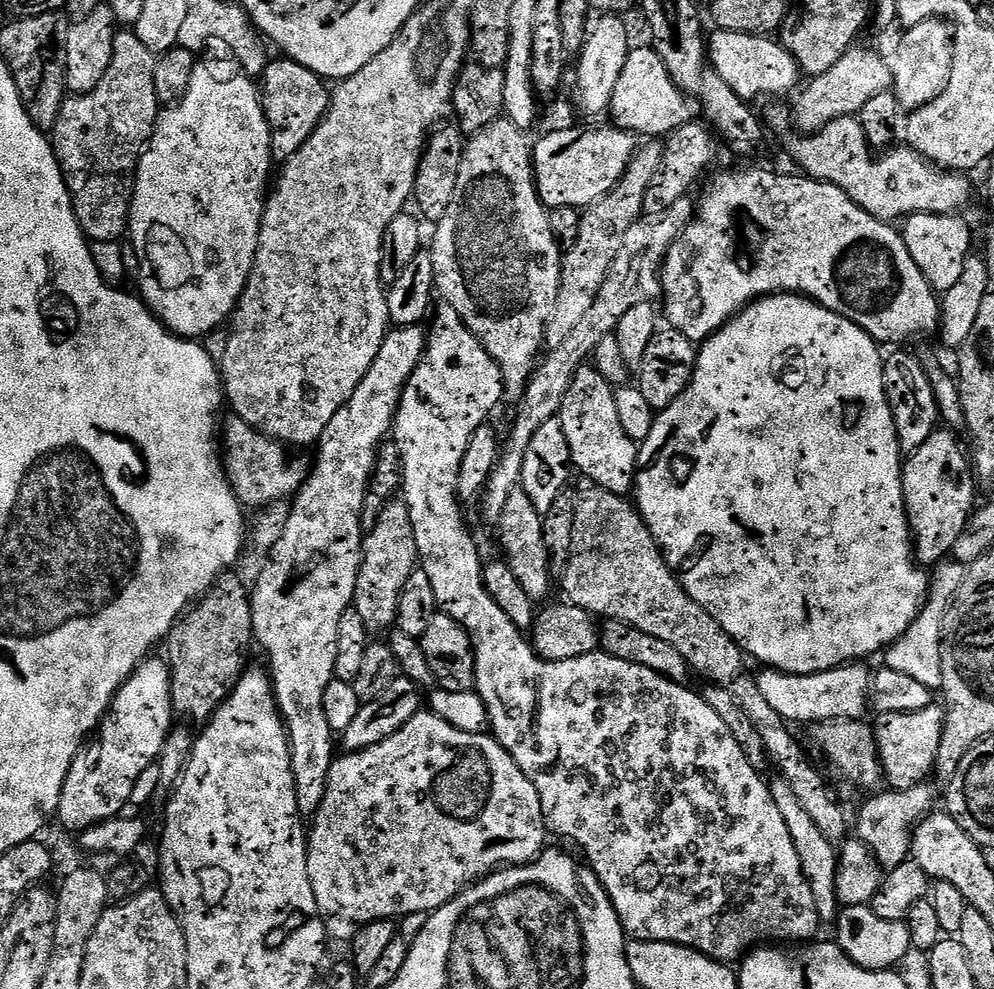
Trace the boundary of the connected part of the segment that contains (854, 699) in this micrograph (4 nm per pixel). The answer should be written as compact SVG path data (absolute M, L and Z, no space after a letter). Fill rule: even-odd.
M860 662L832 668L829 672L815 672L809 676L795 676L789 672L764 670L758 676L761 692L770 707L789 725L827 721L863 721L870 711L870 681L865 665Z

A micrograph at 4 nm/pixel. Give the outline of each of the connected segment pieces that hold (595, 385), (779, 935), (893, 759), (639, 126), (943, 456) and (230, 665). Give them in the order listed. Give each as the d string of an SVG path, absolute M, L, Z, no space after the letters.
M585 366L576 371L574 382L566 394L560 407L559 419L566 434L572 455L572 468L581 477L594 481L598 486L610 490L615 496L627 497L634 488L634 477L638 472L638 465L642 460L642 452L637 441L632 440L622 428L622 421L618 416L618 402L616 401L617 389L611 382L593 366Z
M445 302L441 303L431 317L431 324L432 328L427 329L428 349L425 350L424 357L420 359L414 374L408 379L408 385L404 387L396 411L396 422L390 433L391 439L396 441L398 450L402 450L404 471L402 499L408 508L414 540L417 542L418 564L434 586L434 598L438 598L438 609L443 615L457 620L472 639L472 649L476 655L475 691L479 693L482 702L488 708L491 735L495 736L496 741L514 758L514 762L518 762L518 766L538 790L547 831L557 832L558 835L573 840L588 855L587 863L603 884L604 891L612 900L612 908L618 914L620 923L624 925L624 931L629 937L639 938L641 941L660 940L664 944L680 944L683 948L693 948L695 952L721 962L733 962L732 960L736 959L739 961L757 946L768 946L773 942L811 941L815 937L812 935L822 927L822 921L816 909L814 894L804 878L794 838L790 836L790 830L774 802L769 781L767 779L764 781L756 773L755 766L748 761L743 746L736 741L735 734L720 717L719 710L714 705L707 704L698 693L691 692L683 683L676 683L652 669L647 669L646 666L634 665L624 662L622 658L609 656L603 650L587 652L584 656L569 660L544 660L532 647L529 637L520 632L518 626L514 626L514 622L510 622L510 618L502 614L498 602L490 598L484 585L485 561L480 560L480 548L476 545L463 514L460 513L462 504L456 491L462 460L466 458L466 446L470 446L470 438L474 438L477 430L485 427L487 420L484 419L499 406L500 399L505 399L503 376L494 358L463 324L462 318L452 306Z
M933 704L914 712L879 713L877 718L882 726L878 725L875 735L882 753L882 772L886 777L887 787L906 791L925 783L929 779L927 776L933 775L936 766L936 755L947 720L945 709Z
M633 47L629 51L626 66L622 66L622 78L618 78L618 86L614 89L610 109L611 123L615 127L640 138L667 138L684 124L693 123L692 108L694 112L693 101L672 80L664 59L655 48Z
M940 428L927 439L918 451L911 453L906 459L903 468L903 496L904 505L907 507L908 526L912 529L914 537L914 556L921 565L939 565L947 561L952 556L952 550L960 538L960 534L966 530L975 508L978 490L970 490L968 484L958 484L954 482L954 474L964 470L963 445L959 443L957 436L951 429Z
M229 570L219 576L212 589L201 596L195 607L168 633L166 656L172 669L172 710L177 717L185 716L188 720L201 722L211 720L215 712L227 702L229 694L238 686L244 673L249 671L248 655L254 649L252 598L249 585L244 585L236 574Z

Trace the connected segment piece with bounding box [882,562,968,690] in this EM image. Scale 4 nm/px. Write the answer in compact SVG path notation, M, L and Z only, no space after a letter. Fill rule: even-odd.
M946 562L940 567L940 577L935 577L930 588L930 595L923 608L920 609L920 616L898 638L891 648L883 653L882 659L897 672L897 677L905 681L921 684L931 690L943 689L942 662L944 661L944 638L948 626L948 617L952 610L952 603L959 596L962 586L968 577L968 568L957 562Z

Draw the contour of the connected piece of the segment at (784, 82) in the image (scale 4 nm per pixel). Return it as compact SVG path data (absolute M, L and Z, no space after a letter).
M716 30L713 33L706 40L708 59L722 82L726 82L726 86L730 86L734 94L749 102L756 102L759 96L784 98L780 96L797 91L802 73L796 59L787 52L783 44L767 36L751 36L730 30Z

